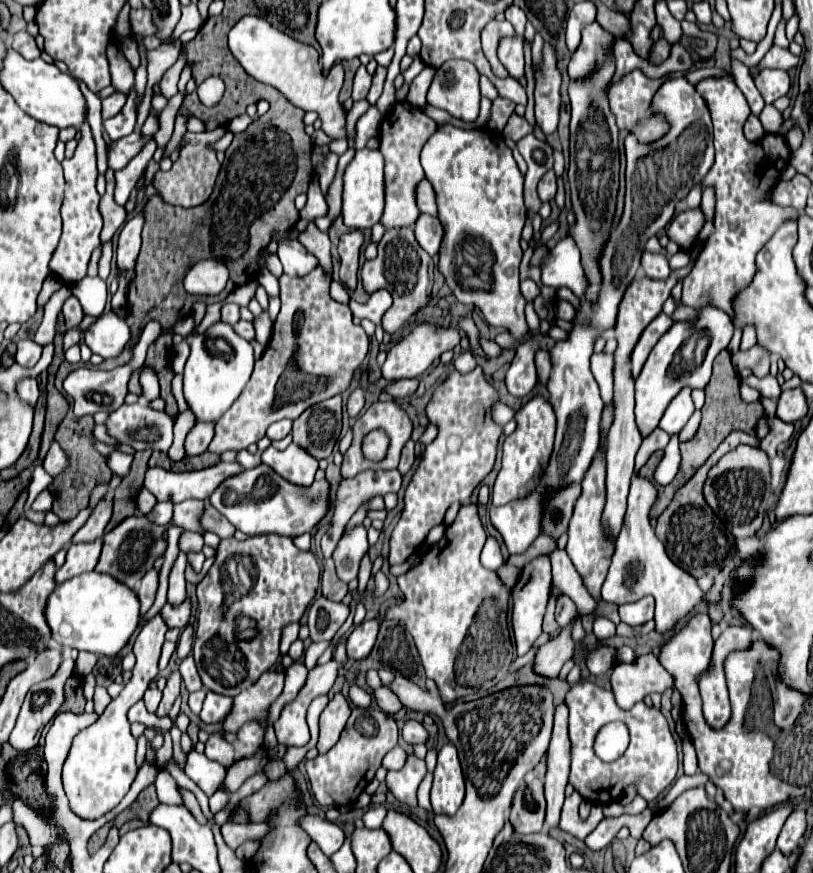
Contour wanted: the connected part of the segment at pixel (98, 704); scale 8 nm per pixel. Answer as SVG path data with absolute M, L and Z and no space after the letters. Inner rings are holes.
M96 686L93 696L93 702L94 702L94 711L101 715L108 706L108 704L111 702L112 698L108 694L106 688L102 686Z

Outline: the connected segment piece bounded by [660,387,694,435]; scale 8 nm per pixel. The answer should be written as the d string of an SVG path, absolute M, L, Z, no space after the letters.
M682 389L672 403L668 405L662 421L660 421L660 429L666 431L668 435L678 435L682 431L682 427L688 423L688 419L694 413L694 403L690 399L690 389Z

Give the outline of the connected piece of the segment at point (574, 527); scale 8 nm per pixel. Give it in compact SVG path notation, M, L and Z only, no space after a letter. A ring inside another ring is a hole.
M610 401L606 407L604 407L604 413L602 413L602 435L600 435L600 449L592 461L592 465L588 467L584 479L582 479L582 493L576 501L576 507L574 507L574 515L570 519L570 529L568 529L568 545L566 545L566 551L574 563L574 567L578 569L578 573L582 575L584 579L584 585L588 587L590 595L594 599L600 599L600 587L604 583L604 577L608 573L608 565L610 565L610 555L614 551L614 545L608 537L604 537L602 533L602 525L600 525L600 515L602 515L602 509L604 509L604 481L606 481L606 449L604 447L604 439L608 439L608 427L612 425L612 409L614 409L614 403Z

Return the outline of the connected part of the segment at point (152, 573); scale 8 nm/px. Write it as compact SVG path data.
M150 569L144 577L142 577L142 581L140 581L140 587L138 587L138 597L140 597L140 601L142 601L142 613L146 613L150 607L152 607L152 603L154 603L154 599L156 599L156 591L158 591L158 569Z

